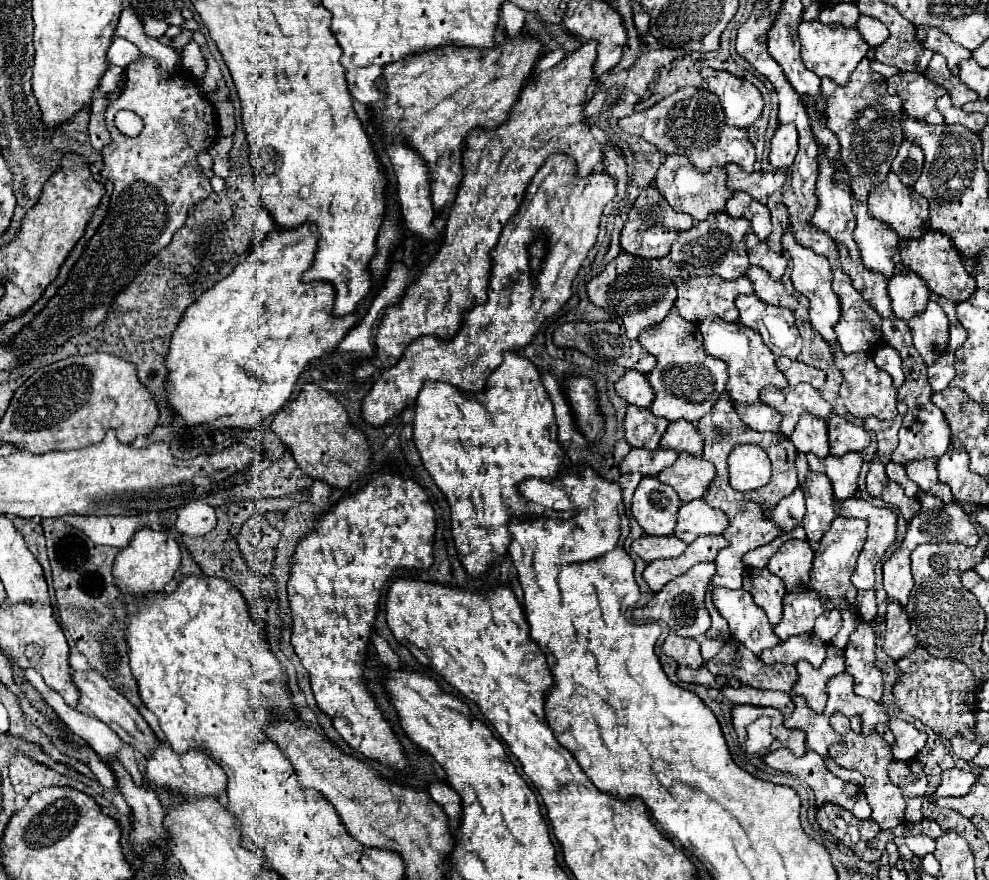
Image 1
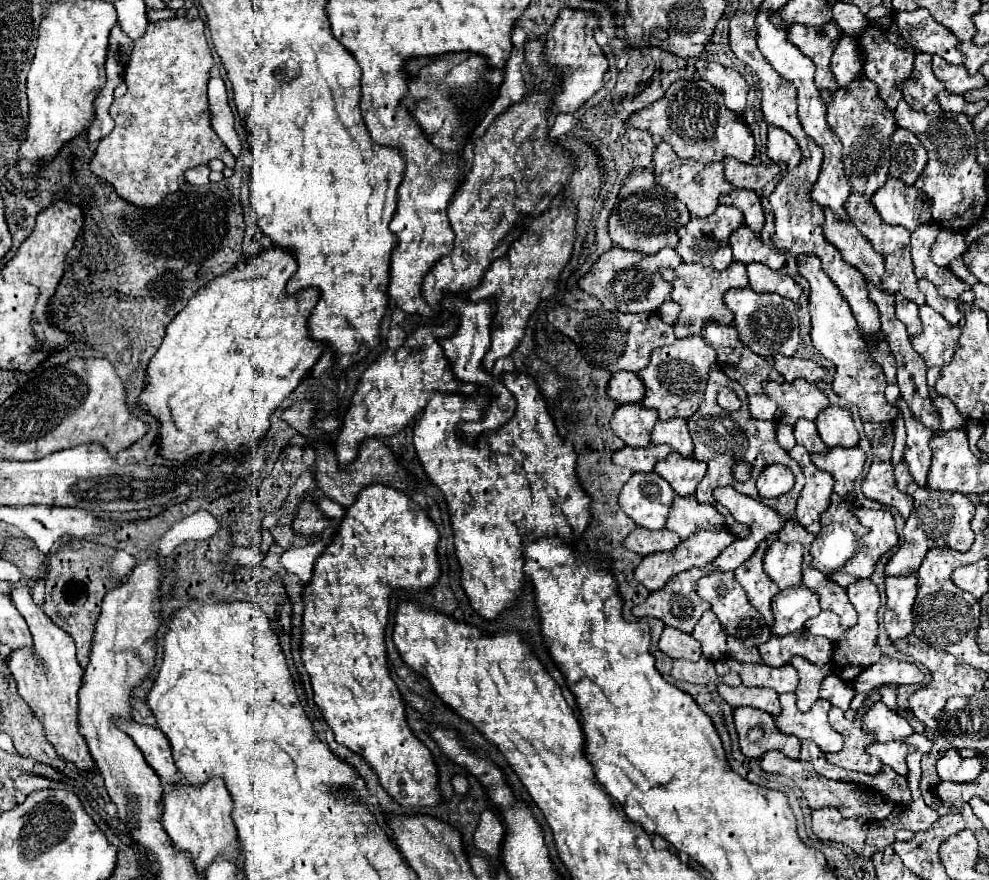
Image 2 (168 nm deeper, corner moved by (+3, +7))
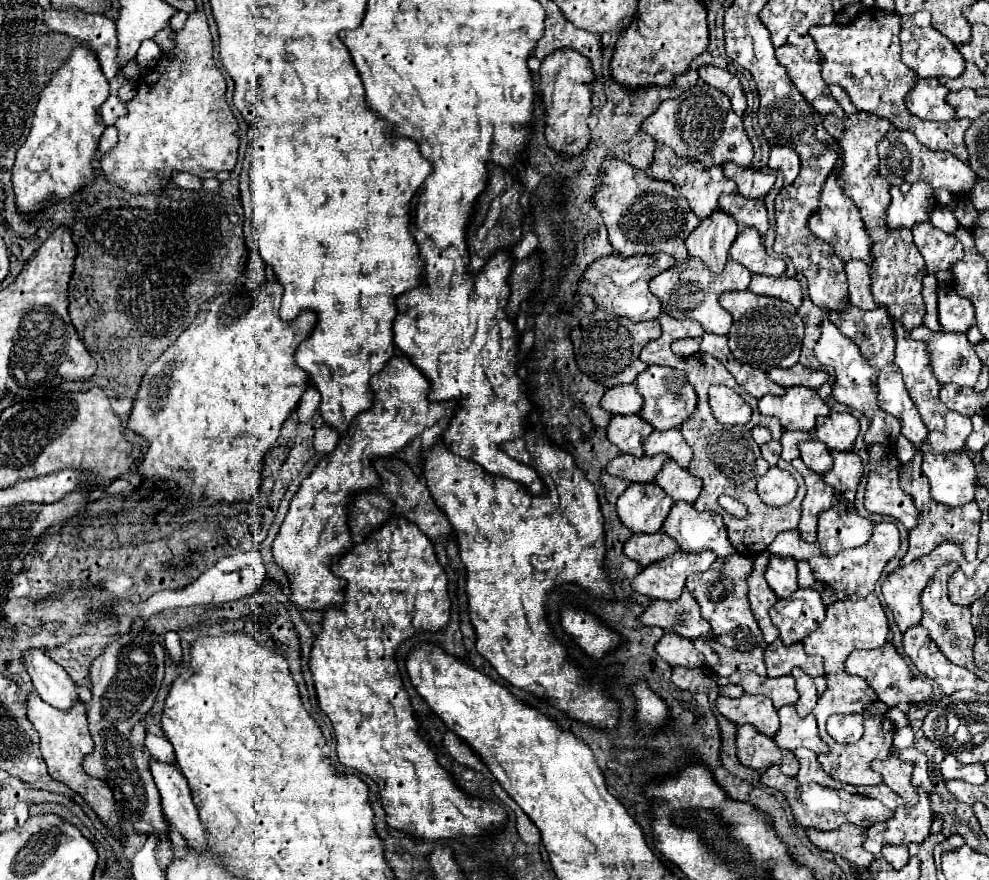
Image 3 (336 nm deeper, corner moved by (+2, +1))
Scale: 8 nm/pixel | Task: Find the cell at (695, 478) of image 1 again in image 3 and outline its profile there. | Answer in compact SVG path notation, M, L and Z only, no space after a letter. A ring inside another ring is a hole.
M668 459L656 477L656 485L660 485L674 501L694 503L702 491L702 481L690 475L686 469L678 467L676 461Z

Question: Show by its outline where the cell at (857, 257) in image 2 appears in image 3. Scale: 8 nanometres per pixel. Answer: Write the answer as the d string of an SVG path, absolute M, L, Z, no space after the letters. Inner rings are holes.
M836 169L830 173L830 177L826 179L824 187L822 187L822 193L820 193L820 205L816 209L816 213L810 215L808 219L808 229L816 235L816 237L822 237L824 241L828 241L834 249L834 253L842 259L842 261L848 261L848 259L862 259L866 263L872 263L872 257L868 253L868 247L870 247L870 237L866 233L866 227L864 227L864 221L862 221L862 215L860 215L860 209L844 195L842 187L838 185L838 175L836 175Z

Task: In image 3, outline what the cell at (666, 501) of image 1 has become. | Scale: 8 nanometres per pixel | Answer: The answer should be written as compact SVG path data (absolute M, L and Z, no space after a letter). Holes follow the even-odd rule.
M632 483L618 497L618 517L632 533L656 533L672 503L656 483Z

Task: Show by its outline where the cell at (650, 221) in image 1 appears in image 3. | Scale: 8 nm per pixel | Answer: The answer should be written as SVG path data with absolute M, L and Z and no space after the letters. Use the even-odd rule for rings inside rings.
M616 157L604 159L598 179L600 185L592 197L592 205L600 211L610 243L618 255L632 257L668 253L676 259L688 257L684 241L700 225L700 219L692 213L688 201L672 183L658 181L648 171L632 169L632 165Z

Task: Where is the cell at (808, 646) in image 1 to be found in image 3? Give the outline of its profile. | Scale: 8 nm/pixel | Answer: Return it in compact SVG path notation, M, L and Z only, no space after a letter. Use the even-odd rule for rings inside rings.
M776 639L766 647L766 667L768 667L768 677L790 675L794 667L804 669L804 673L810 677L824 675L820 657L808 657L802 649L802 643L784 645L780 639Z

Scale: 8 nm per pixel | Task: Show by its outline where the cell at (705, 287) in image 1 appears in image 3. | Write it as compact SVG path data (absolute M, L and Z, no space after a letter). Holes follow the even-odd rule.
M688 257L686 261L678 261L674 267L656 275L650 281L650 291L660 299L662 311L668 313L670 317L674 317L674 319L694 319L694 321L702 323L702 327L708 333L728 335L728 331L732 327L732 317L720 307L718 297L726 291L748 289L750 279L752 279L752 273L748 269L744 269L738 261L728 261L726 269L720 275L716 275L700 259Z

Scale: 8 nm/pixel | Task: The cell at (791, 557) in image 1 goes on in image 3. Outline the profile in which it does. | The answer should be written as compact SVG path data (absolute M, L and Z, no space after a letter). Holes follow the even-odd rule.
M770 555L764 577L778 597L790 597L798 589L796 561L792 557Z

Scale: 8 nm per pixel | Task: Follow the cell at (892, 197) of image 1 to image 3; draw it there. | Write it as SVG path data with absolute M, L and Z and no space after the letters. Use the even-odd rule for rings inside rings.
M914 183L906 195L898 187L890 187L890 195L892 203L886 215L890 229L912 229L914 223L930 223L930 213L936 207L936 199L934 189L928 183Z

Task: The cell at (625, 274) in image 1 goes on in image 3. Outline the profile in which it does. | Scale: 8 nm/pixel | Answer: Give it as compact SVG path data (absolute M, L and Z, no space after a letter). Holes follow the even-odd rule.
M666 253L658 255L636 255L636 257L620 257L620 255L608 255L602 259L596 259L588 269L584 271L580 283L578 283L578 293L590 295L598 309L604 309L616 317L628 317L630 321L652 321L660 315L660 301L654 297L648 289L648 283L652 277L658 273L666 271L672 267L676 259Z

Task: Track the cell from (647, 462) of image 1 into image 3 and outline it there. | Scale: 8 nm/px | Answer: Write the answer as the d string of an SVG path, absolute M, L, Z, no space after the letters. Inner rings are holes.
M618 455L608 463L608 473L620 477L628 483L650 483L662 469L668 457L654 455L654 457L632 457L632 455Z

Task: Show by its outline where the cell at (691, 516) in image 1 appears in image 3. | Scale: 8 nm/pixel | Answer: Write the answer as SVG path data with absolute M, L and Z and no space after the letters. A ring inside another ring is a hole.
M686 501L672 505L672 511L666 517L662 529L672 539L676 539L684 553L712 551L718 557L726 557L728 553L736 551L726 537L722 517L716 513L700 513Z

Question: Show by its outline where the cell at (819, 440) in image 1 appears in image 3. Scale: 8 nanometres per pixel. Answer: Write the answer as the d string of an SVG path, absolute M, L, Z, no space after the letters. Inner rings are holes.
M804 441L800 443L800 457L804 465L818 475L824 475L826 471L832 469L832 457L828 447L822 441Z

